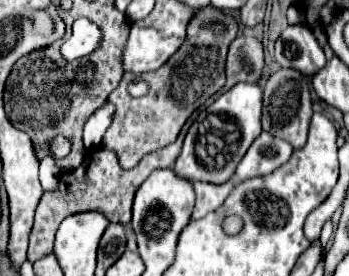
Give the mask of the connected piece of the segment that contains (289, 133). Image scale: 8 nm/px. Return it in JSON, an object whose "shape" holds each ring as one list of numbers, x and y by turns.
{"shape":[[279,69,267,79,263,89,263,131,269,131,279,139,287,139,293,149,301,149,307,141,307,129,313,115,309,85,309,77,301,75,299,71]]}

